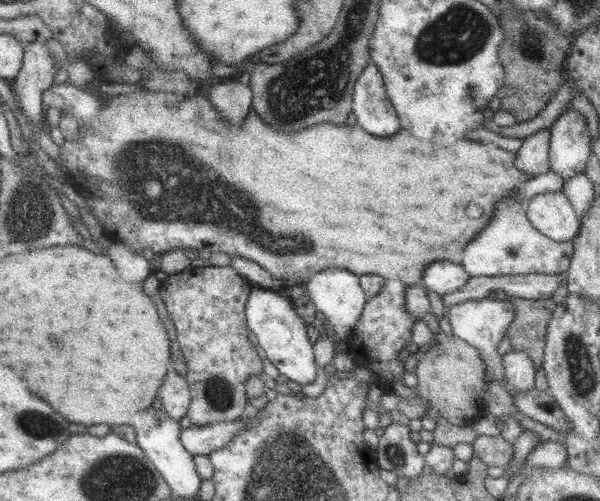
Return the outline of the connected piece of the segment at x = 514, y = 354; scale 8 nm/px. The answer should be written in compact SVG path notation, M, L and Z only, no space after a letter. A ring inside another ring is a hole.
M511 349L501 358L503 376L507 380L507 390L525 392L525 390L531 390L534 387L536 369L525 352Z

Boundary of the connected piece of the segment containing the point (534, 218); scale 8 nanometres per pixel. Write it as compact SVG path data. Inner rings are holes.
M563 190L533 194L525 205L525 214L535 230L555 242L571 242L581 227Z

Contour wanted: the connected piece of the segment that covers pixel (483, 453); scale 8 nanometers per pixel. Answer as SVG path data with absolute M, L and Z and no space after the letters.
M476 436L473 440L472 452L486 466L498 466L505 471L509 466L509 458L513 456L513 445L501 437Z

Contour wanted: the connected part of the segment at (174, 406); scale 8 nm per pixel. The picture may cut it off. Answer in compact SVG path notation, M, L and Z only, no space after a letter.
M169 368L158 388L158 395L161 408L169 418L178 421L187 414L191 396L184 376Z

